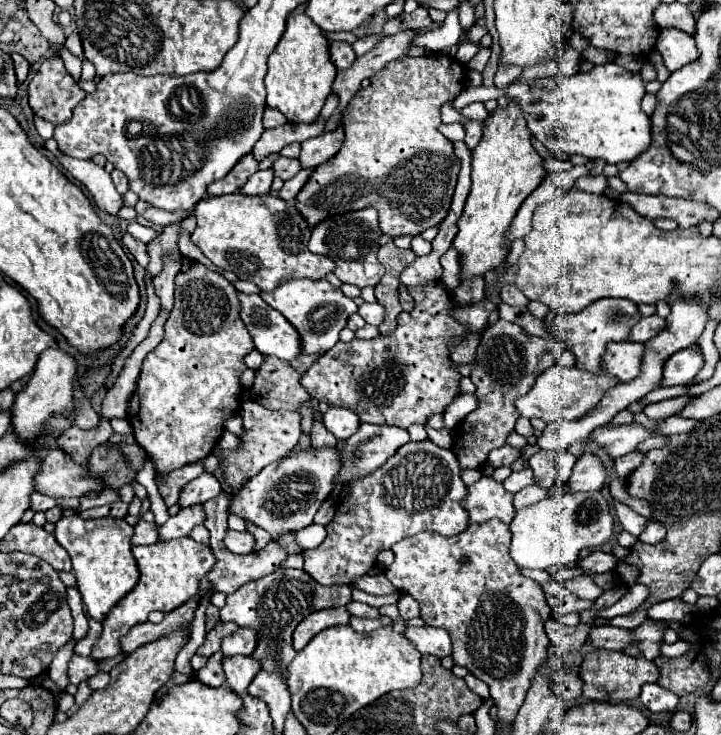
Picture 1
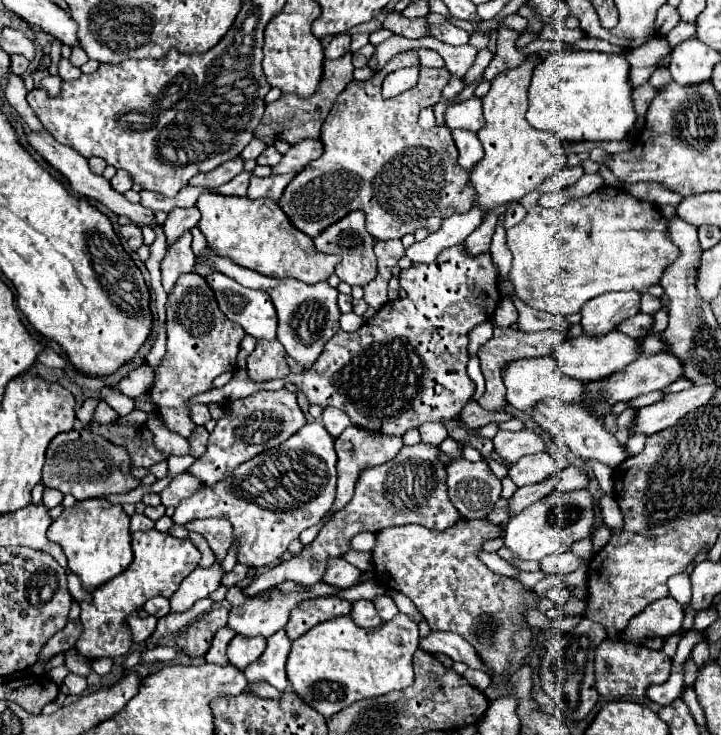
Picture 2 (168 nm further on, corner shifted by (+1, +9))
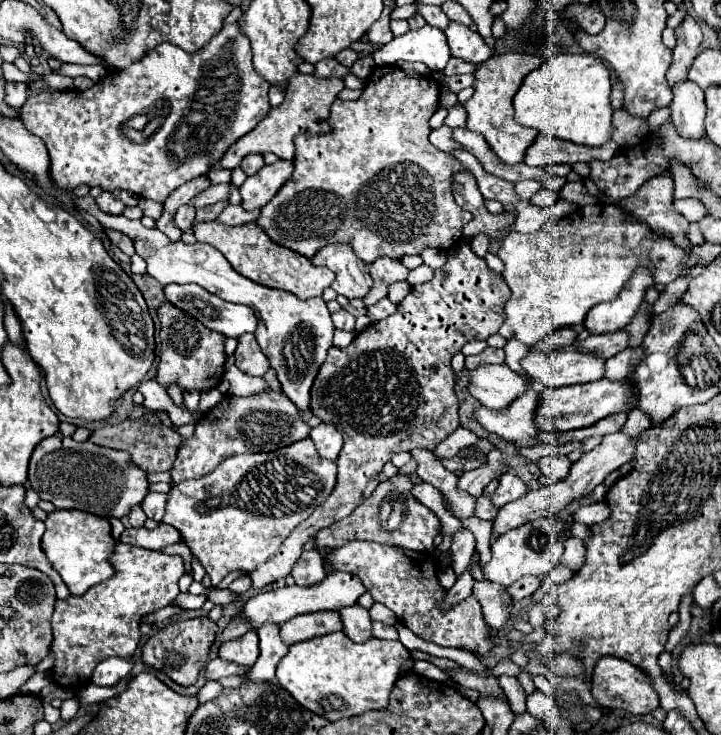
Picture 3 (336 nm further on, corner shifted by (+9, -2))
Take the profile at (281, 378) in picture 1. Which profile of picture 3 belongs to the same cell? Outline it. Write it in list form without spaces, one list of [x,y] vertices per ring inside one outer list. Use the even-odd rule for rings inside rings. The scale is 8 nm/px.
[[[241,335],[239,337],[239,347],[235,351],[235,359],[237,359],[237,367],[247,375],[263,377],[271,369],[267,357],[259,349],[255,335]]]

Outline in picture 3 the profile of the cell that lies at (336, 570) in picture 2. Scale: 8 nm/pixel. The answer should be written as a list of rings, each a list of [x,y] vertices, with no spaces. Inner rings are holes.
[[[303,551],[301,559],[297,559],[297,563],[293,565],[291,575],[295,577],[295,583],[301,587],[321,583],[321,579],[325,579],[325,571],[323,571],[323,557],[319,555],[319,551]]]

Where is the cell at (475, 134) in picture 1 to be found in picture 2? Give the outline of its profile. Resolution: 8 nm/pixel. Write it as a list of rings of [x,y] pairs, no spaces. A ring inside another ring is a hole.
[[[453,130],[453,140],[455,140],[457,148],[459,148],[461,168],[471,172],[471,168],[475,164],[479,164],[479,160],[483,158],[481,142],[477,140],[477,136],[473,132],[465,132],[465,130]]]

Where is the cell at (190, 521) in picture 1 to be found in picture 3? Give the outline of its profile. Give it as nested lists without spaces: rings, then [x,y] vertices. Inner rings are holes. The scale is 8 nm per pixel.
[[[309,437],[273,453],[233,455],[221,461],[211,475],[173,485],[169,491],[169,503],[163,521],[179,529],[185,543],[195,549],[195,557],[199,557],[215,587],[229,573],[251,573],[257,565],[265,563],[265,559],[273,557],[285,537],[289,537],[289,533],[329,497],[335,487],[335,473],[335,463],[323,459],[315,451],[315,445]]]

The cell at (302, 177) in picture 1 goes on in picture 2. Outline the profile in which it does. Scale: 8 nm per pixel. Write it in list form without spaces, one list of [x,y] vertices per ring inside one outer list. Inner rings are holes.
[[[267,176],[267,178],[251,178],[249,190],[247,190],[247,198],[255,200],[255,198],[271,198],[271,200],[279,200],[281,192],[285,190],[285,186],[293,180],[293,176]]]

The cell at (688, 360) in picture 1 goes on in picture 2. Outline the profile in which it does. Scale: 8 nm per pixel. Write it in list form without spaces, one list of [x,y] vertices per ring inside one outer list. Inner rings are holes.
[[[659,352],[655,356],[647,356],[647,354],[639,354],[637,360],[633,360],[631,364],[627,364],[623,370],[619,372],[613,372],[611,376],[607,376],[605,380],[595,380],[595,382],[587,382],[587,388],[585,388],[585,394],[583,398],[585,400],[605,400],[609,406],[617,404],[617,402],[629,402],[641,394],[647,394],[647,392],[653,392],[653,390],[663,390],[665,386],[673,384],[677,378],[681,376],[681,362],[669,354],[669,352]]]

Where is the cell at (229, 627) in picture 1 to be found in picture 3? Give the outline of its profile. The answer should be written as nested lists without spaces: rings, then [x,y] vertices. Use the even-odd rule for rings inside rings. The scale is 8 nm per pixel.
[[[197,617],[189,621],[171,623],[159,633],[155,633],[153,637],[149,637],[149,641],[143,645],[141,657],[147,665],[155,667],[157,671],[163,671],[175,683],[193,685],[197,681],[199,671],[209,661],[209,649],[211,649],[211,643],[215,641],[215,635],[217,635],[217,625],[209,617]]]

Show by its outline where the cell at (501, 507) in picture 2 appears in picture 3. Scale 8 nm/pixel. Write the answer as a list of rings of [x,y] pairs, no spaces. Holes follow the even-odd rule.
[[[461,529],[459,533],[453,535],[453,545],[451,545],[451,551],[453,551],[453,569],[457,573],[457,577],[467,569],[467,565],[471,563],[471,555],[475,551],[475,537],[469,529]]]

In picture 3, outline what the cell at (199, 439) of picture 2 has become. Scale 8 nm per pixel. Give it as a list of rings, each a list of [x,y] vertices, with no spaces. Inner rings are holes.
[[[137,419],[137,421],[123,421],[119,425],[99,427],[91,433],[91,441],[101,447],[127,451],[131,453],[133,463],[137,463],[137,467],[141,467],[145,473],[159,473],[159,471],[171,471],[177,457],[177,447],[181,445],[183,437],[167,425],[153,427],[153,425],[147,425],[143,419]]]

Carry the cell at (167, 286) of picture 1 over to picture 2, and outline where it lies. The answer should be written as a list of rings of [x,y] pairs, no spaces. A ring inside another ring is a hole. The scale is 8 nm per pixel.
[[[195,206],[191,208],[173,208],[167,214],[167,220],[163,224],[165,236],[167,236],[167,246],[171,246],[185,230],[191,230],[199,222],[199,210]]]

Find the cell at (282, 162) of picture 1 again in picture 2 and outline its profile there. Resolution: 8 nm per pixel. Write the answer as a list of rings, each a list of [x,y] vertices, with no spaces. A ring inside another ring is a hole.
[[[269,146],[261,152],[261,156],[257,158],[257,164],[259,166],[271,166],[271,164],[277,164],[277,160],[281,160],[281,154],[273,146]]]

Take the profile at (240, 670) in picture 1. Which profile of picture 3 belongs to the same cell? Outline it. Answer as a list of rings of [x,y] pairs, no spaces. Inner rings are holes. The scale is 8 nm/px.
[[[249,631],[243,637],[235,639],[235,641],[227,641],[219,647],[219,657],[229,661],[229,663],[237,663],[243,667],[251,667],[257,657],[259,657],[259,639],[257,633]]]

